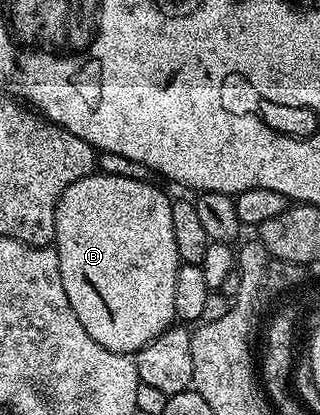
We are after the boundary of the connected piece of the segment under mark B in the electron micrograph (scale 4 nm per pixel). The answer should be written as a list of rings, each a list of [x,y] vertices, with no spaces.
[[[94,171],[88,177],[79,179],[63,191],[63,195],[57,204],[55,211],[55,235],[53,236],[55,248],[59,255],[59,275],[63,275],[63,291],[67,291],[67,299],[71,303],[71,311],[83,323],[83,331],[95,339],[103,347],[107,347],[116,353],[135,355],[151,339],[155,339],[165,329],[174,324],[177,312],[175,311],[175,279],[179,267],[183,264],[179,251],[175,247],[175,227],[171,224],[171,207],[173,201],[161,189],[156,189],[149,181],[136,181],[126,177],[107,175],[100,171]]]

